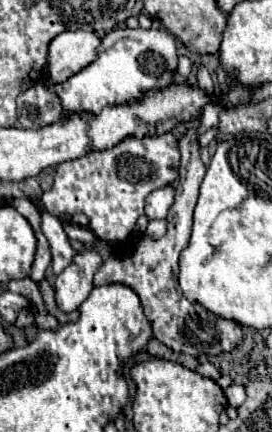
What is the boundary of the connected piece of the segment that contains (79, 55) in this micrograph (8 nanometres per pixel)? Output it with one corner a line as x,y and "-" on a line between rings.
75,30
55,36
49,44
49,76
53,82
65,82
87,68
99,54
101,38
95,32

